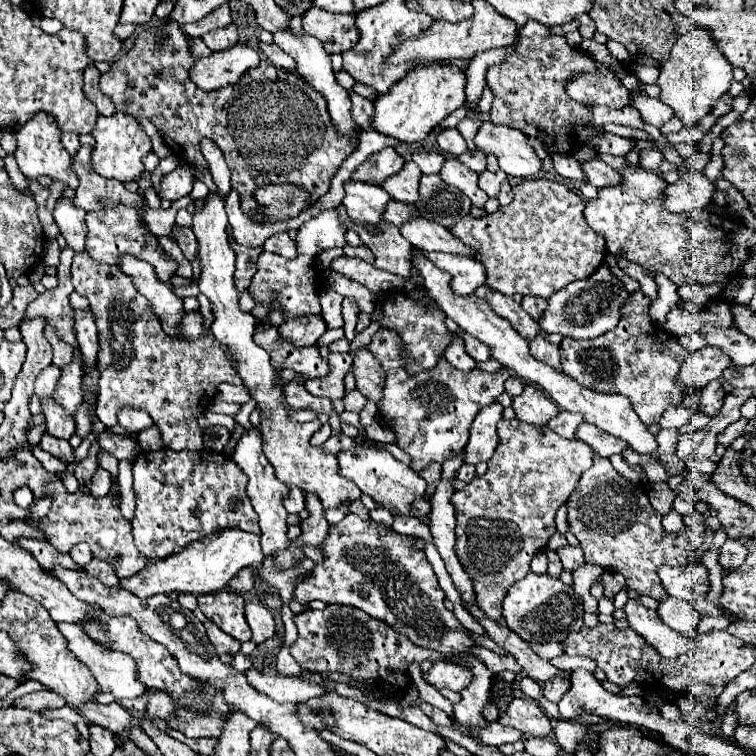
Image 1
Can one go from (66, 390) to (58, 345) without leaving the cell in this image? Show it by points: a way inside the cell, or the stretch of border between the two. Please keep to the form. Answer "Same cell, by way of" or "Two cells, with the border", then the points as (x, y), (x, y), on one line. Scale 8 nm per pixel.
Two cells, with the border (60, 368), (71, 363), (75, 348)

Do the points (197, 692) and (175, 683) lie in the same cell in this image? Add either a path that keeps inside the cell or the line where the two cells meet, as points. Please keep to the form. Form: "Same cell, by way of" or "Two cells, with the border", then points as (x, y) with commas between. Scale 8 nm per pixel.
Same cell, by way of (184, 696)

